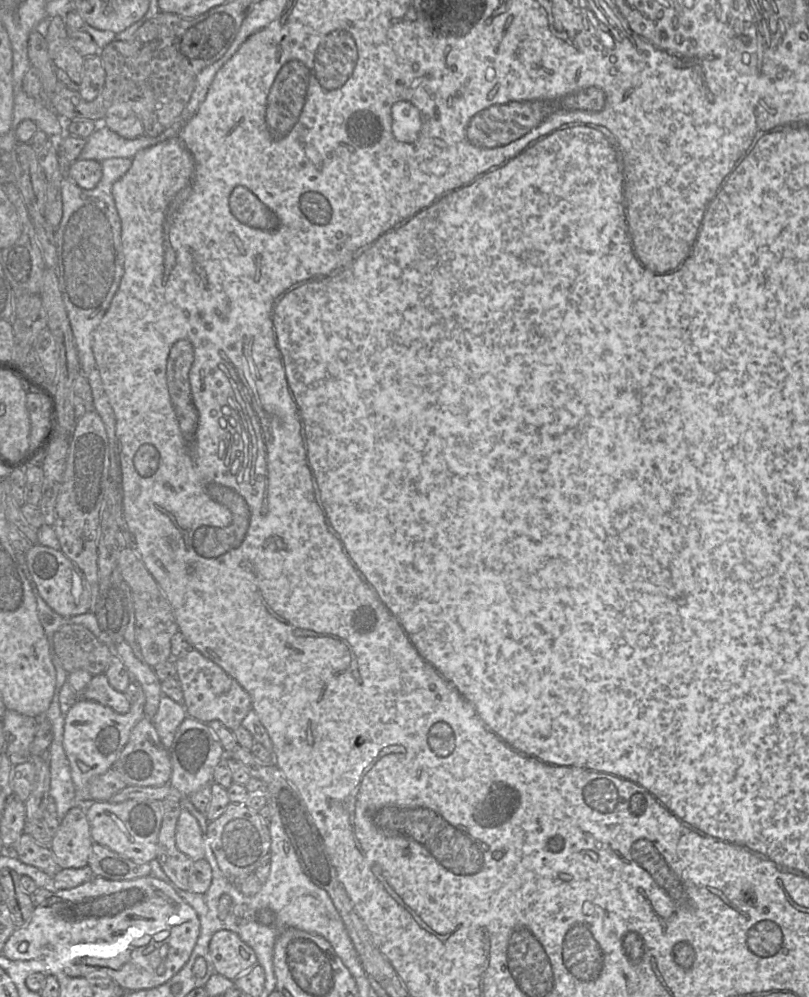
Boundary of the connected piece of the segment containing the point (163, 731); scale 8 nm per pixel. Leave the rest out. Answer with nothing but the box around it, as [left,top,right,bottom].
[149,696,188,751]

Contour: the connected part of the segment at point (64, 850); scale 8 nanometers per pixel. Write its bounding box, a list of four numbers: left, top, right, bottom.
[50,807,94,871]

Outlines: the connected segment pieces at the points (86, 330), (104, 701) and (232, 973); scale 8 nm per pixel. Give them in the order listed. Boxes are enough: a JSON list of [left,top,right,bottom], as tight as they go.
[[55,158,131,377],[79,674,130,714],[209,930,257,980]]

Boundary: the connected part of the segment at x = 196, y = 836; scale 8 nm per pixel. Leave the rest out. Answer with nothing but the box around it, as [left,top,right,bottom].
[175,811,205,861]

